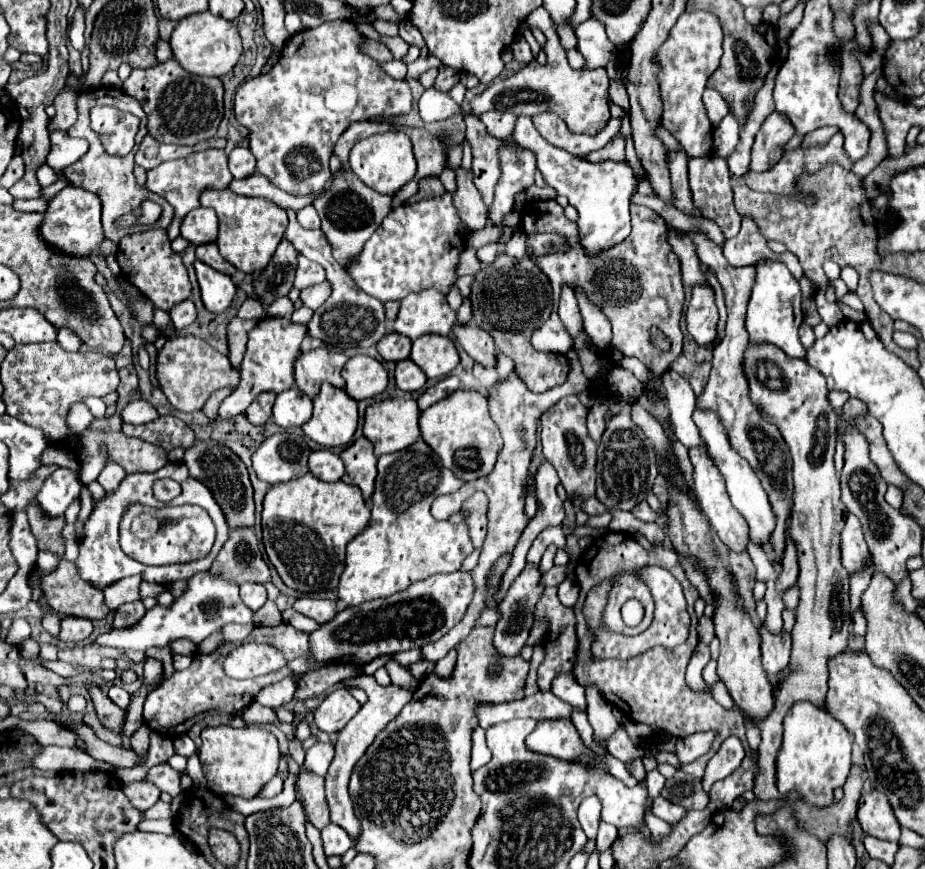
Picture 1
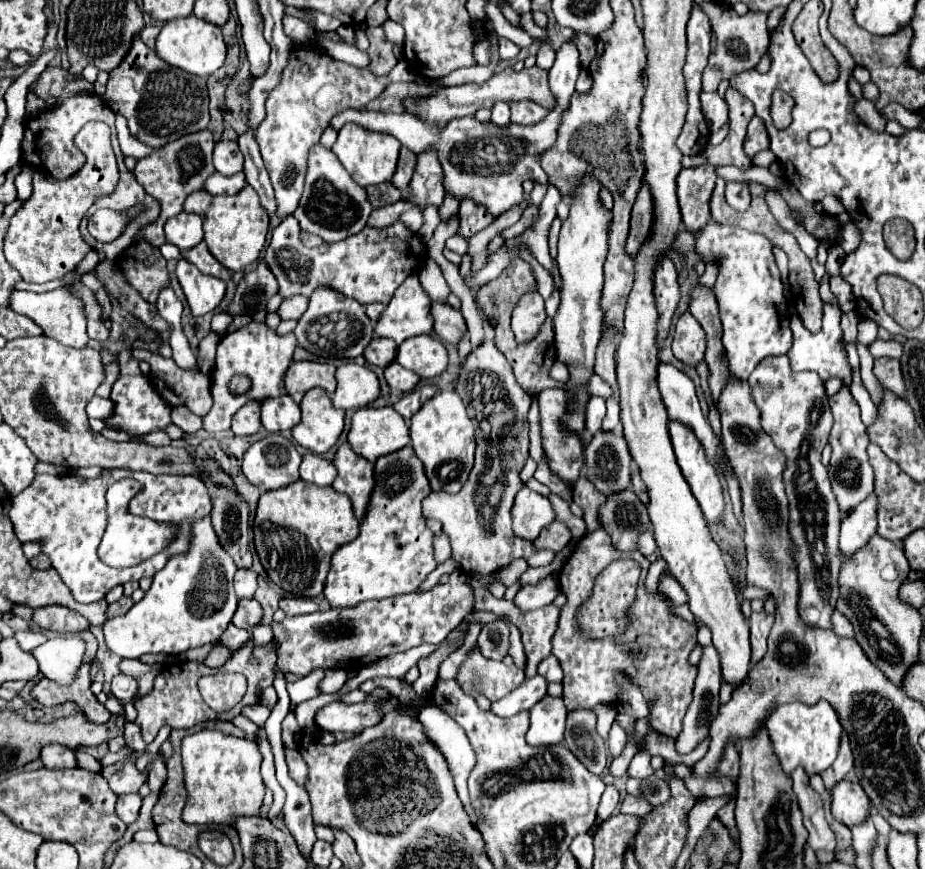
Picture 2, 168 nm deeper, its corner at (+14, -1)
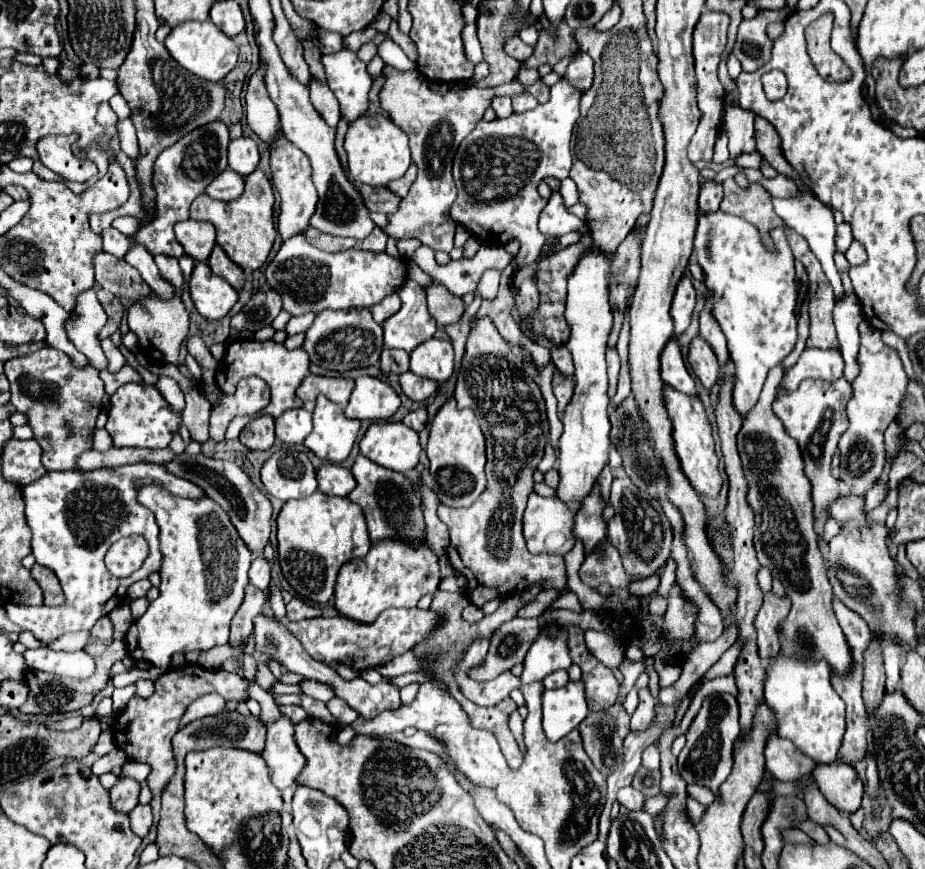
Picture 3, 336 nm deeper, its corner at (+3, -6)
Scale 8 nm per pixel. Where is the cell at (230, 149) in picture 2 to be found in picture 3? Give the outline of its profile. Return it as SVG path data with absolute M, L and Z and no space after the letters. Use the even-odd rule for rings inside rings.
M237 138L229 144L229 166L241 176L251 174L259 164L259 150L251 138Z

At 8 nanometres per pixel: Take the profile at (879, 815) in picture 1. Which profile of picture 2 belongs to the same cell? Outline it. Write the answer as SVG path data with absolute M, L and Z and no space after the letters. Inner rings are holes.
M840 781L832 789L832 815L846 827L862 825L870 815L870 799L858 781Z

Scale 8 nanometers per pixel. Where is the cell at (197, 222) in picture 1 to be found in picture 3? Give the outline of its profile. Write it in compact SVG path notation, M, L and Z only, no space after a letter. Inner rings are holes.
M185 220L175 226L177 242L185 248L185 254L193 260L207 262L213 246L215 246L215 230L209 222Z

